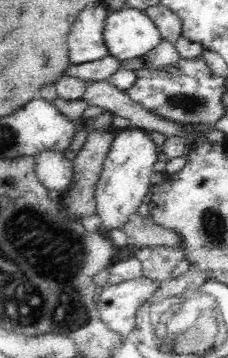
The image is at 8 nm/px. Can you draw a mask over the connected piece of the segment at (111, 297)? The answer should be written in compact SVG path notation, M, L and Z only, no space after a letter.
M139 277L117 283L106 284L98 296L97 308L102 321L124 338L137 329L136 311L157 289L167 287L161 281Z

